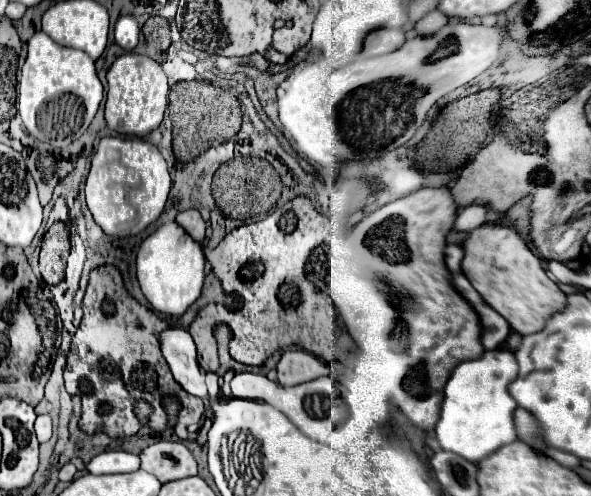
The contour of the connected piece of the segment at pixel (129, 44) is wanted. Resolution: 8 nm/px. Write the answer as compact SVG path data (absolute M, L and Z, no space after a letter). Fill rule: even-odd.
M122 16L114 26L114 34L116 34L116 44L122 46L126 52L132 52L138 46L140 26L132 16Z

